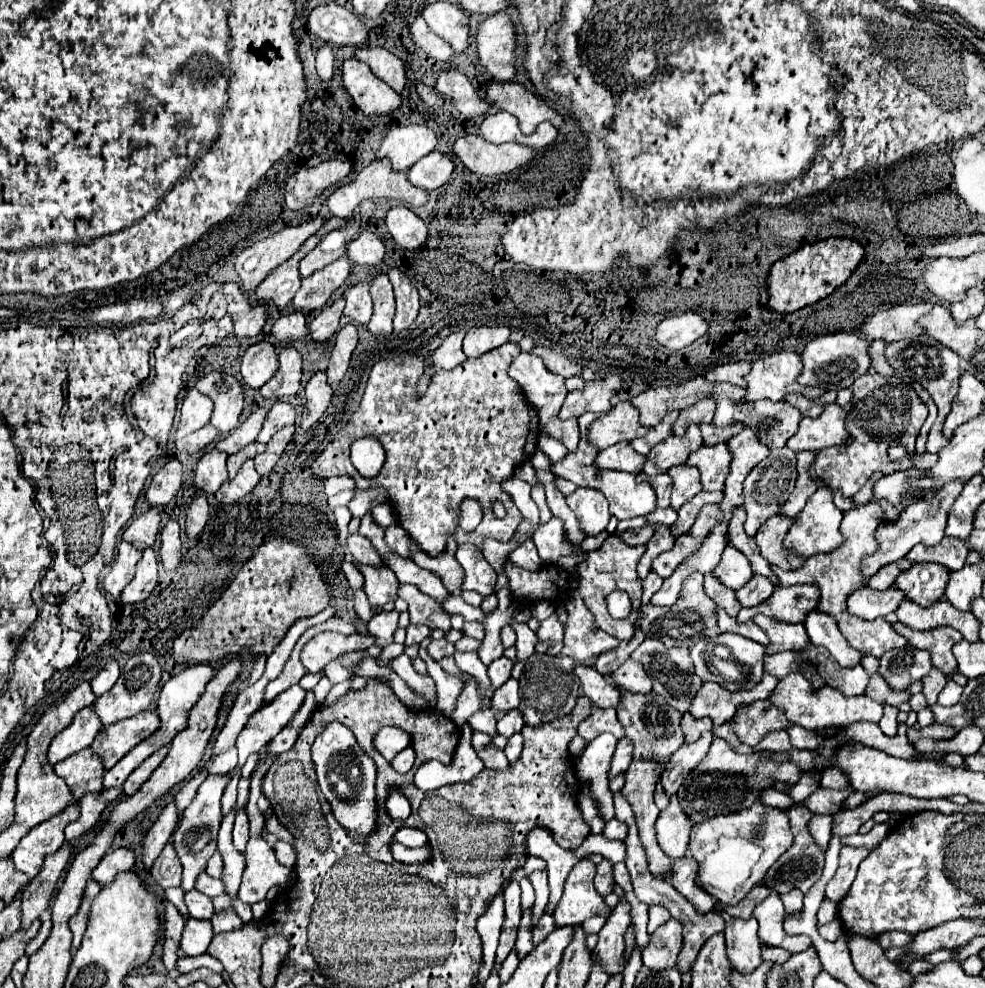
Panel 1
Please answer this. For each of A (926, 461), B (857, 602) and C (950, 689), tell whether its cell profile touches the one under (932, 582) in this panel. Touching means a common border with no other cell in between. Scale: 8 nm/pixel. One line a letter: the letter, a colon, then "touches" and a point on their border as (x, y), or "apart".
A: apart
B: touches (900, 590)
C: apart

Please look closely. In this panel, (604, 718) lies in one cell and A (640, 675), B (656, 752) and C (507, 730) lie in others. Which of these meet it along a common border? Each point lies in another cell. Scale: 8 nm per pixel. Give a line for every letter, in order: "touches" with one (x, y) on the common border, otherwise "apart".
A: apart
B: touches (620, 722)
C: apart

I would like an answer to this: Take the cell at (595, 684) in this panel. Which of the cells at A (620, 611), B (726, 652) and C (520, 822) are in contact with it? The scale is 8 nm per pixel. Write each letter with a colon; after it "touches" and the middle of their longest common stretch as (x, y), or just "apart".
A: apart
B: apart
C: touches (589, 699)

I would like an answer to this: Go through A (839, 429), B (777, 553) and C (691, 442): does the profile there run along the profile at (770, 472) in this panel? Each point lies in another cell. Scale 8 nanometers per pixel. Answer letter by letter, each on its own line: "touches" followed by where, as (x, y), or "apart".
A: touches (791, 449)
B: touches (763, 523)
C: apart

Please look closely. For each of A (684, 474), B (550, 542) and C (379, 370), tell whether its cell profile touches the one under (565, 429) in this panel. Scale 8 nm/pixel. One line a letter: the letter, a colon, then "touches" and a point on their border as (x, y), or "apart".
A: apart
B: apart
C: touches (522, 392)

